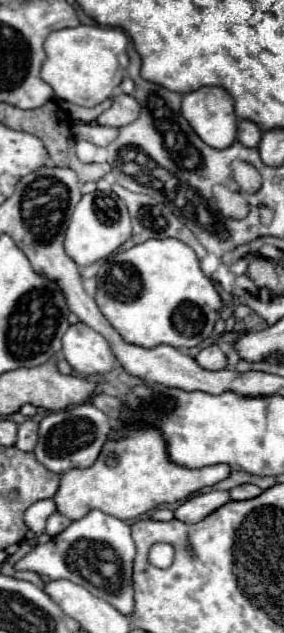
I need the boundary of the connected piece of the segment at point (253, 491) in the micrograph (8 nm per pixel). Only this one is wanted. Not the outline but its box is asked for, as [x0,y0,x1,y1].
[231,485,261,501]

